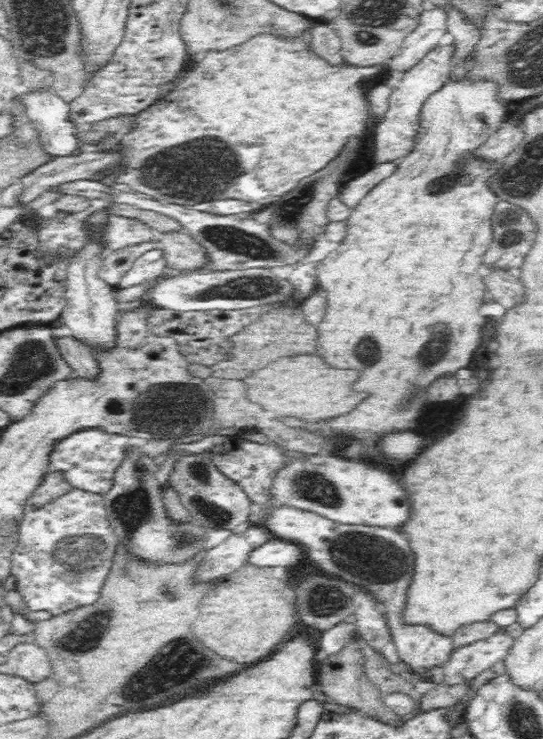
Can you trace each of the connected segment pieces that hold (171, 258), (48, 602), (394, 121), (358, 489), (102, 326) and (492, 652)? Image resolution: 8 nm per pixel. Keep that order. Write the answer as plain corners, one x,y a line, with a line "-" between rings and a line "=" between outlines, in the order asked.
185,230
155,233
155,240
165,265
172,269
168,272
205,264
205,251
=
72,488
46,504
35,504
30,498
20,504
21,518
17,524
17,542
12,551
10,572
17,578
17,591
32,610
48,610
53,614
70,610
96,600
104,576
108,574
109,558
116,542
116,532
107,517
102,494
=
446,46
430,51
415,67
403,74
403,78
391,92
388,110
384,113
382,121
374,128
374,162
376,165
394,163
394,160
405,156
404,152
408,152
408,144
412,144
412,136
416,130
416,116
424,100
448,80
453,70
452,48
453,46
=
325,453
313,456
287,456
284,464
277,468
276,475
272,477
272,484
268,490
268,500
261,503
254,503
250,524
254,526
264,525
266,516
276,511
291,508
296,511
316,513
328,520
345,525
366,525
368,527
382,527
398,529
400,524
408,518
408,498
402,486
394,480
392,474
372,468
362,462
338,458
338,456
324,456
=
88,247
79,259
73,259
70,262
67,267
68,290
64,295
62,314
59,316
59,324
66,326
72,337
79,338
91,346
112,344
114,333
116,333
117,317
120,313
120,307
112,299
114,288
98,279
102,258
96,247
=
506,632
495,634
486,640
481,640
462,647
452,655
452,664
440,672
440,683
444,680
448,684
456,684
460,680
468,680
472,676
477,676
491,666
504,663
511,650
515,647
516,639

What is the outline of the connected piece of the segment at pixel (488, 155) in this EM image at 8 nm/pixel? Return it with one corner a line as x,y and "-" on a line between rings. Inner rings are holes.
518,126
500,127
490,136
490,140
476,150
476,156
482,160
502,159
514,152
524,140
524,132

